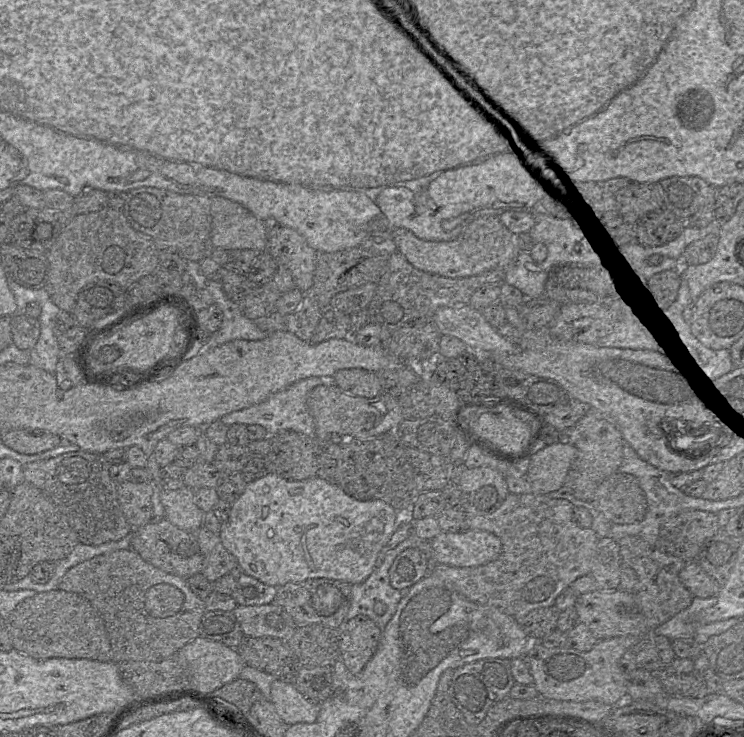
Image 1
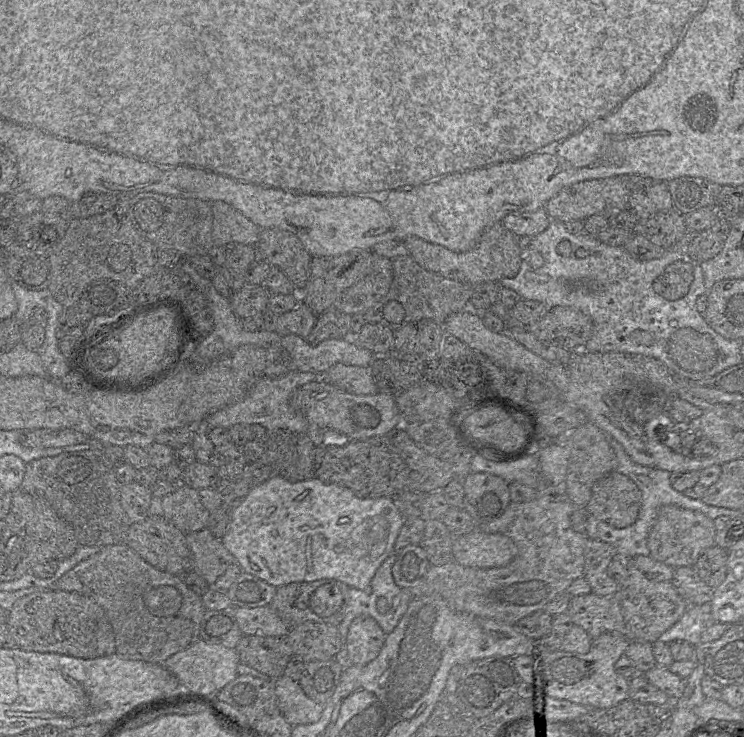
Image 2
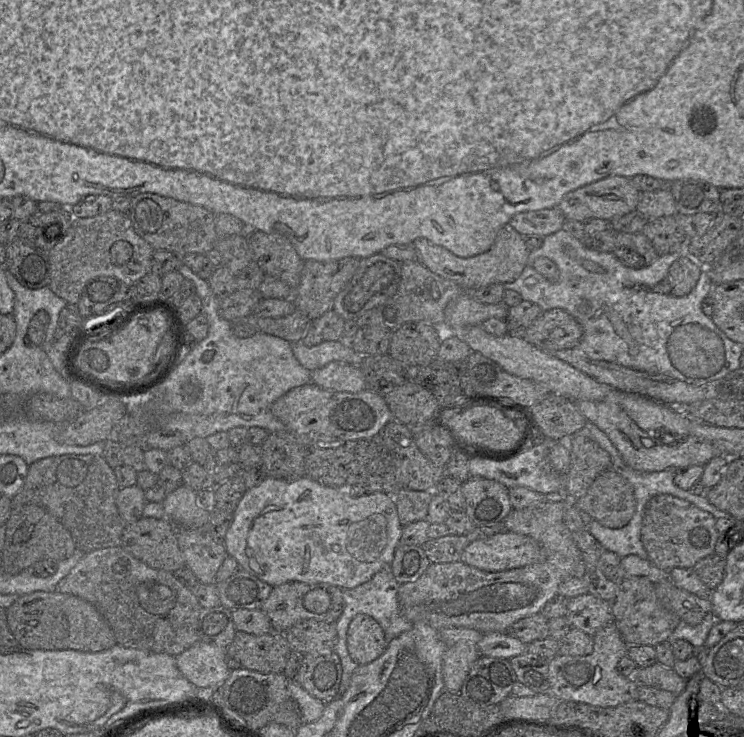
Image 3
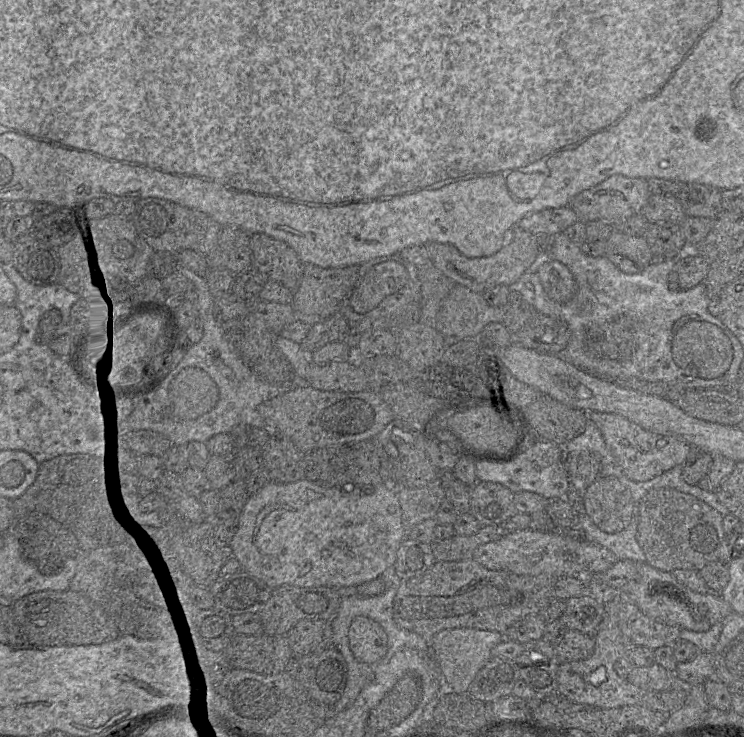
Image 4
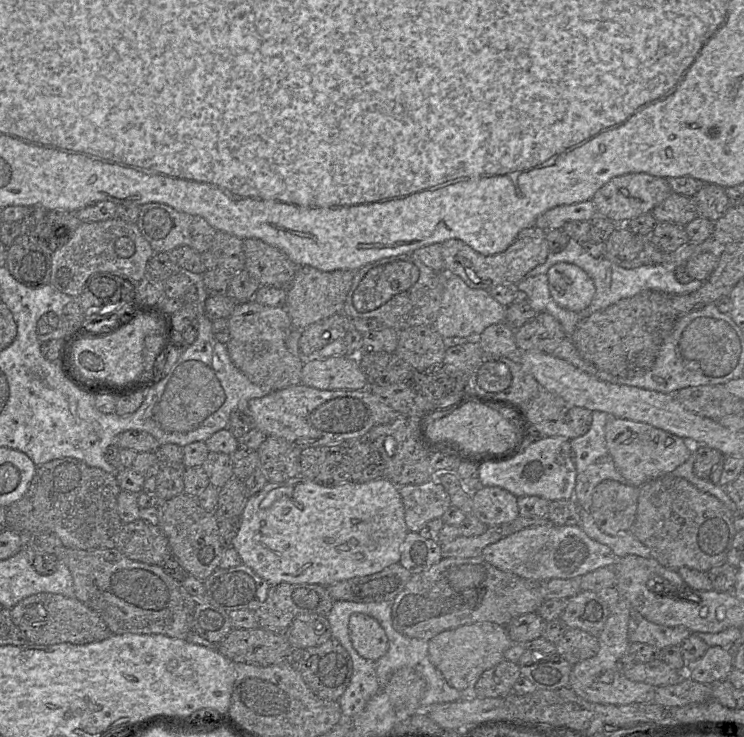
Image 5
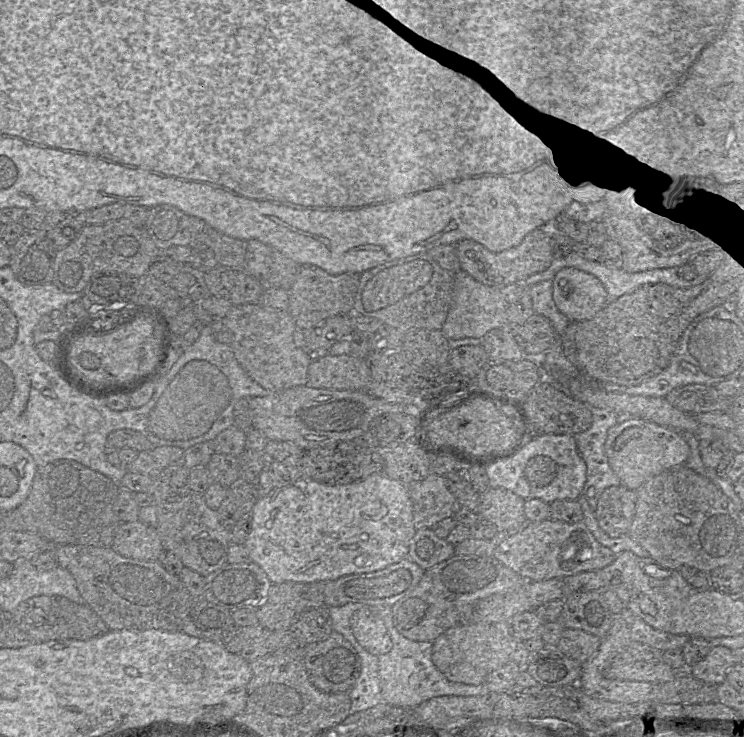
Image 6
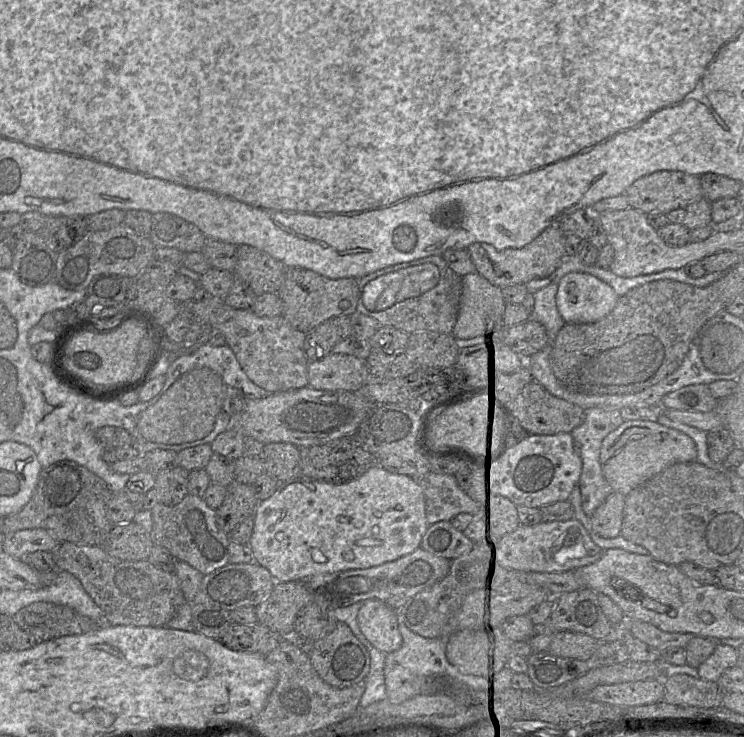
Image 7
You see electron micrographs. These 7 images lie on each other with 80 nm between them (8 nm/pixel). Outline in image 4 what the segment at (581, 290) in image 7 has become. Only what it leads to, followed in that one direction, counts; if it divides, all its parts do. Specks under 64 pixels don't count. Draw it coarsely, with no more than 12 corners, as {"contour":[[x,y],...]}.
{"contour":[[558,260],[537,274],[547,295],[568,302],[576,290],[569,268]]}

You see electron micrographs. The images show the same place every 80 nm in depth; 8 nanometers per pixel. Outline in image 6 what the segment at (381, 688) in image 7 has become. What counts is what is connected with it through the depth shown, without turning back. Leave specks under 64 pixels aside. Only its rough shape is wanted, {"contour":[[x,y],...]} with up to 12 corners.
{"contour":[[353,648],[361,672],[348,692],[351,714],[383,703],[379,658]]}

